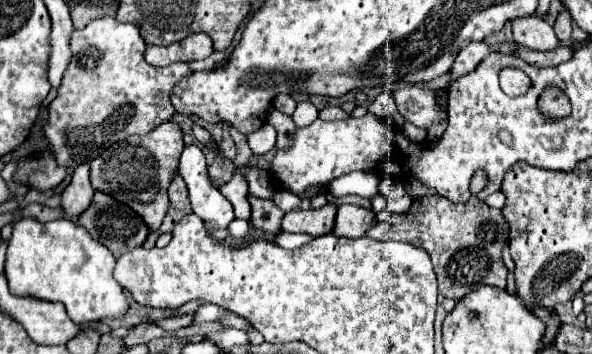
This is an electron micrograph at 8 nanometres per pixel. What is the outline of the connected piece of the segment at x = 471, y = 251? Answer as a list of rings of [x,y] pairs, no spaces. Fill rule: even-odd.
[[[421,197],[415,199],[405,215],[391,215],[387,223],[379,223],[377,233],[381,239],[407,241],[429,253],[437,265],[439,293],[443,297],[459,301],[473,289],[483,285],[507,287],[507,267],[501,259],[503,241],[507,239],[507,225],[501,211],[491,209],[485,201],[469,199],[469,203],[451,203],[445,197]]]

